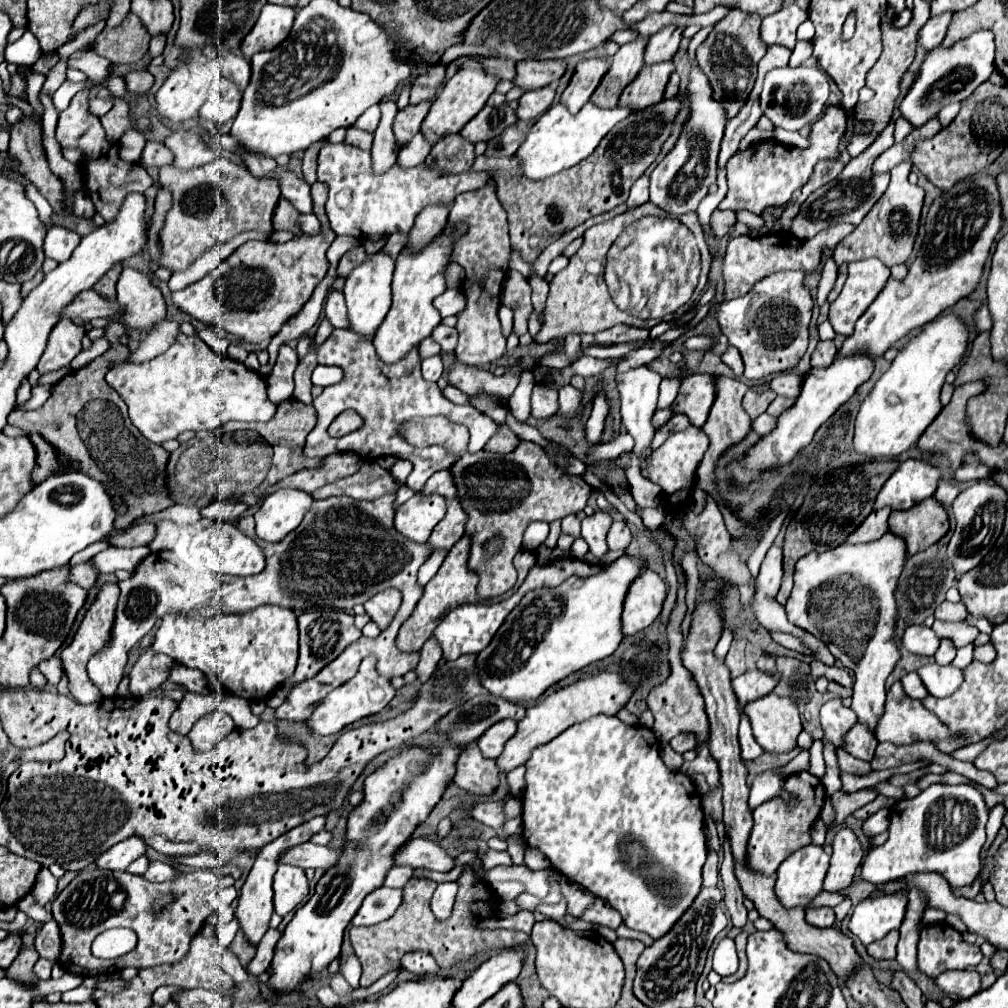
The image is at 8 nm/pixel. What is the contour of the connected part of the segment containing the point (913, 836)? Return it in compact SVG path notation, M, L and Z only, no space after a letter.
M933 784L913 800L899 800L891 808L889 840L867 852L861 878L885 884L915 872L939 872L951 886L967 886L979 874L979 852L985 844L987 808L983 796L967 786Z

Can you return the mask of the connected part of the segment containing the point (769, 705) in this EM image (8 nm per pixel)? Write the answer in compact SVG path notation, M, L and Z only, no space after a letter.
M775 692L757 698L741 710L753 728L755 740L767 752L789 752L797 748L797 736L803 730L797 704Z

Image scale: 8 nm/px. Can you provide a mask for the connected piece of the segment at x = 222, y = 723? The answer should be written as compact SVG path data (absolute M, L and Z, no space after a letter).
M221 708L209 712L207 716L203 716L193 730L189 732L189 738L195 746L195 750L211 750L213 744L217 744L225 734L229 734L235 728L233 720L229 718L229 714Z

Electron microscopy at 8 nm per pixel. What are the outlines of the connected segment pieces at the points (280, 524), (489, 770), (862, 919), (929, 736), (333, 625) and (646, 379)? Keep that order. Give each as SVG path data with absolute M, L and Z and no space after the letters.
M277 490L263 500L255 514L257 536L265 542L283 540L301 524L311 504L311 496L301 490Z
M477 742L467 744L467 750L457 760L457 774L453 782L475 796L489 796L499 786L499 770L495 760L481 756Z
M905 894L865 898L857 906L853 906L849 930L867 946L881 940L889 930L899 928L905 918L905 908Z
M895 682L887 690L885 712L883 712L881 720L877 722L875 738L879 742L893 742L893 744L911 744L915 740L931 740L933 742L933 740L939 740L939 738L949 738L949 730L945 728L945 724L941 724L937 720L937 716L933 712L923 708L923 704L919 700L911 700L909 696L905 696L901 682Z
M311 610L311 612L303 612L299 616L299 662L297 668L291 676L291 680L285 680L285 684L281 684L281 688L277 688L277 692L273 692L273 696L267 698L267 706L269 708L277 708L285 702L285 696L291 692L291 688L303 680L313 678L317 672L321 672L321 668L325 668L329 662L333 662L351 642L361 638L361 630L355 628L353 624L353 616L345 614L345 612L335 612L335 610Z
M639 366L639 368L633 368L625 374L615 374L615 386L617 386L617 392L619 392L619 398L621 398L621 418L623 418L623 424L627 428L627 432L635 438L635 452L641 452L645 454L643 456L643 462L641 462L641 468L647 464L649 456L651 456L651 450L649 450L649 444L653 440L653 434L655 434L655 428L651 424L651 418L653 418L653 412L655 412L655 404L657 404L657 394L659 394L659 384L661 384L661 376L645 366Z

